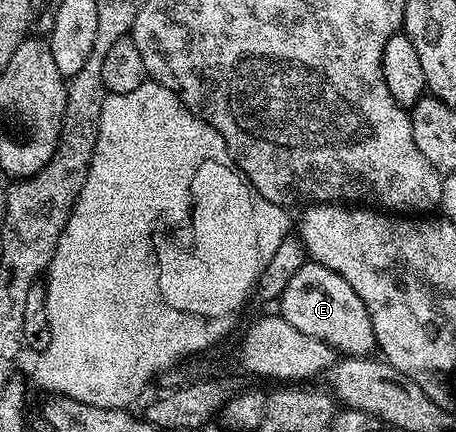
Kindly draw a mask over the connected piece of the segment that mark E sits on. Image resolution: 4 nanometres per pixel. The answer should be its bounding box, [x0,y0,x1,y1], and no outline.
[280,263,375,357]

